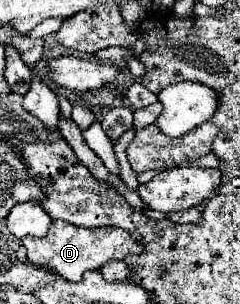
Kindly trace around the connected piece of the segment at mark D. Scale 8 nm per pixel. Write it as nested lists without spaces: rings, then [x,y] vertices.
[[[52,221],[46,237],[24,237],[22,245],[28,249],[28,261],[52,269],[68,281],[80,281],[84,271],[100,269],[108,259],[124,259],[128,253],[140,253],[144,247],[132,239],[132,235],[118,227],[84,229],[66,221]]]

